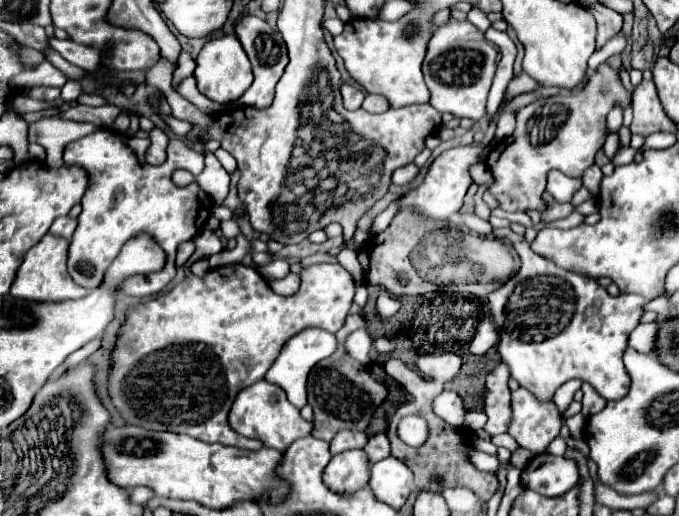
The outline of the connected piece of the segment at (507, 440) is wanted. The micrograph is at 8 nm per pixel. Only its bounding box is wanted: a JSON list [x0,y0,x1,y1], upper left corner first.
[492,433,518,452]

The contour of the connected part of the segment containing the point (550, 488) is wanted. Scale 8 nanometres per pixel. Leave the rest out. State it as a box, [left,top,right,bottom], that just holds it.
[521,453,575,497]

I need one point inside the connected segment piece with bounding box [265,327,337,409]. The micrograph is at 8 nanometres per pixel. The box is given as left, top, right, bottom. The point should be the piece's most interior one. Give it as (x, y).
(290, 369)

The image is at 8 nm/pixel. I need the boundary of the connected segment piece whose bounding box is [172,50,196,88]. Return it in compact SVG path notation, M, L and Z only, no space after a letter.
M182 50L178 58L178 66L173 73L172 88L177 87L177 83L185 79L185 77L193 75L195 68L195 61L191 58L189 53Z

